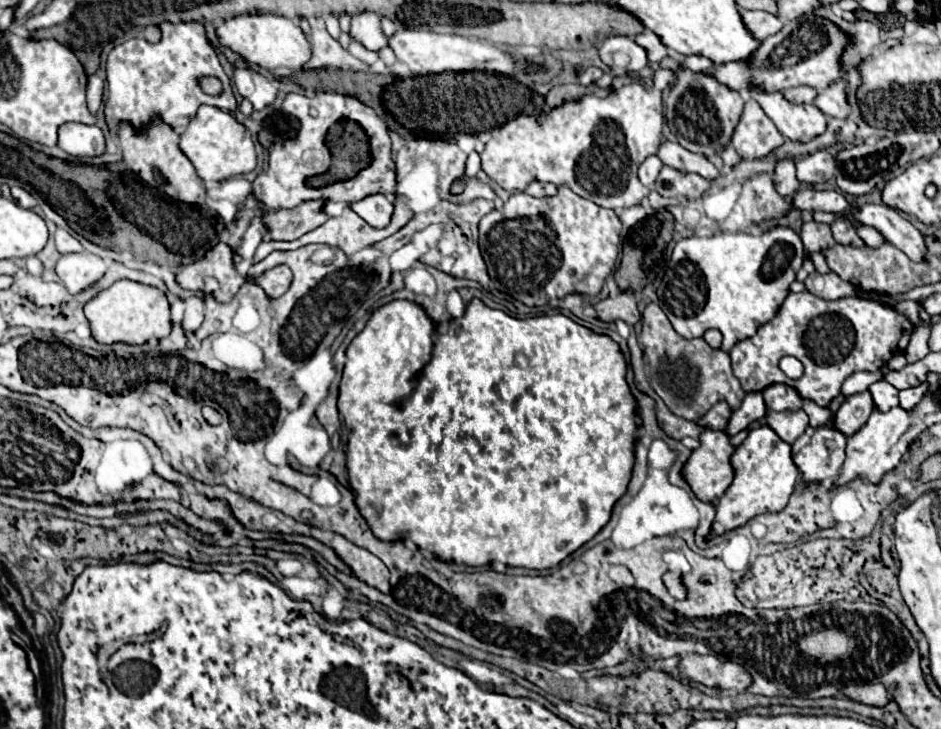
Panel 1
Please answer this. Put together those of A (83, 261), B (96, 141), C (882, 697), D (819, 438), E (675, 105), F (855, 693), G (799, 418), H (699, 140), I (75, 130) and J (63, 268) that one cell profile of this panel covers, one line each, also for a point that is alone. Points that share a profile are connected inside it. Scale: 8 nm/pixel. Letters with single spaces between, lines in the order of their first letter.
A J
B I
C F
D
E H
G

